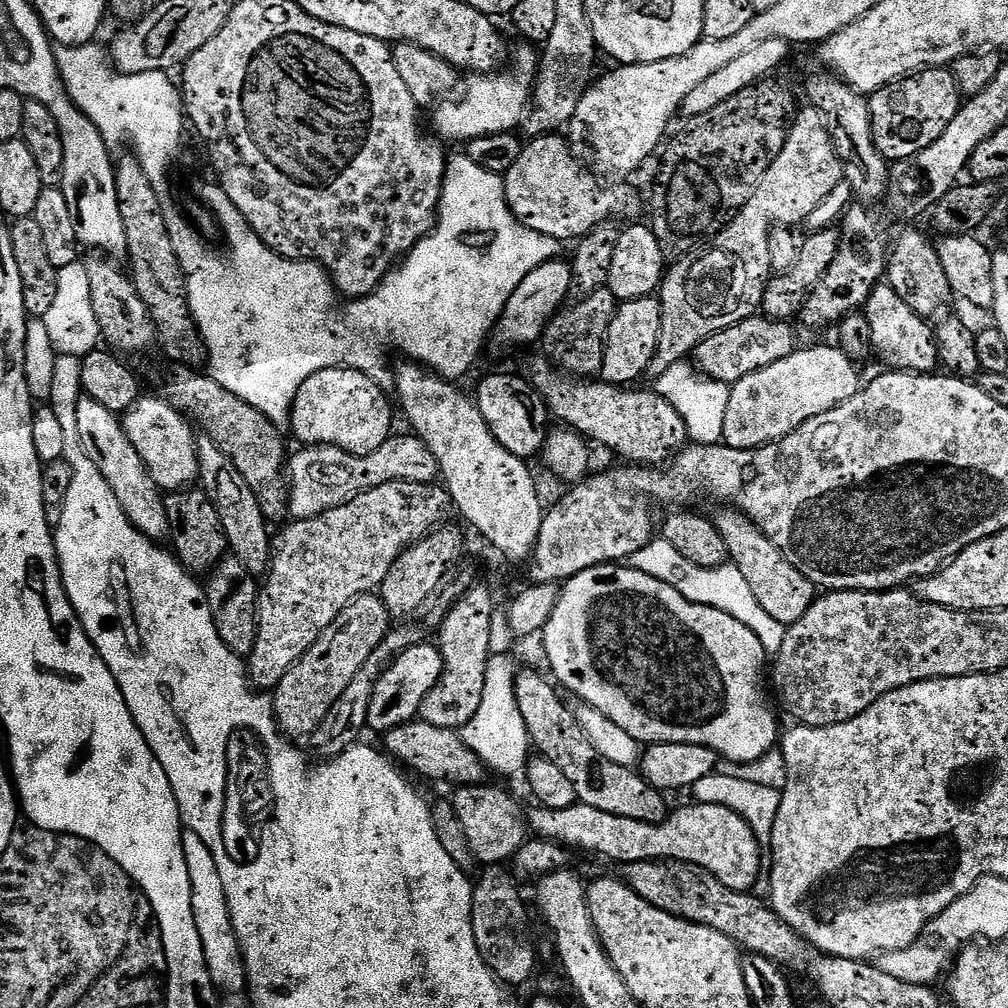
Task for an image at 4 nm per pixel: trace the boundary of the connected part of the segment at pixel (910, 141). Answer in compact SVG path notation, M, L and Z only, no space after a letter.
M948 66L926 68L894 84L887 84L871 93L868 100L876 149L888 162L907 162L913 159L919 152L938 142L942 134L946 134L946 126L954 122L961 103L960 87Z

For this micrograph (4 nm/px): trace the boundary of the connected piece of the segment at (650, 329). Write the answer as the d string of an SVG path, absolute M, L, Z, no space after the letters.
M652 296L637 300L623 301L617 307L608 327L608 341L604 343L604 365L600 367L599 379L605 384L632 386L636 379L643 377L654 358L660 341L662 314L660 301Z

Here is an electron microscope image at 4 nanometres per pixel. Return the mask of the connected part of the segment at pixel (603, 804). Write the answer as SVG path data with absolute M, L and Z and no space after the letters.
M524 671L516 680L516 697L519 702L519 709L528 727L528 734L533 745L540 747L539 755L543 759L554 762L558 766L560 776L568 779L572 783L572 788L576 791L575 799L586 806L594 806L594 810L606 810L606 814L618 814L622 818L638 818L639 820L651 820L660 822L665 819L664 812L665 793L660 789L652 787L639 771L618 766L618 762L610 762L610 758L602 758L598 750L586 738L582 726L578 722L575 711L571 707L564 705L564 700L539 676L536 672Z

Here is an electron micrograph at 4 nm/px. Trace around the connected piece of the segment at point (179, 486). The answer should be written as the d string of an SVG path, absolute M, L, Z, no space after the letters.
M163 398L155 399L141 399L123 417L124 429L134 450L138 450L142 462L150 470L154 482L161 490L171 494L191 489L195 485L192 483L202 476L197 433L183 412L171 408Z

